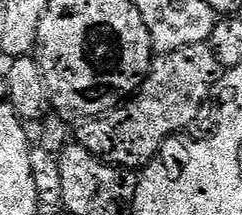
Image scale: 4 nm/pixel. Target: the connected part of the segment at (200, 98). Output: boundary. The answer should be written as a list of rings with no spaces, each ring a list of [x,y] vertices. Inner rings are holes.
[[[204,42],[192,44],[188,48],[180,48],[176,52],[158,54],[151,61],[149,71],[142,79],[136,93],[129,100],[123,101],[96,118],[87,118],[78,130],[77,145],[82,146],[92,156],[110,166],[117,166],[123,170],[141,171],[154,161],[162,152],[162,147],[171,141],[173,134],[178,134],[198,113],[206,102],[206,97],[215,93],[220,75],[224,68],[216,60],[212,48]]]

